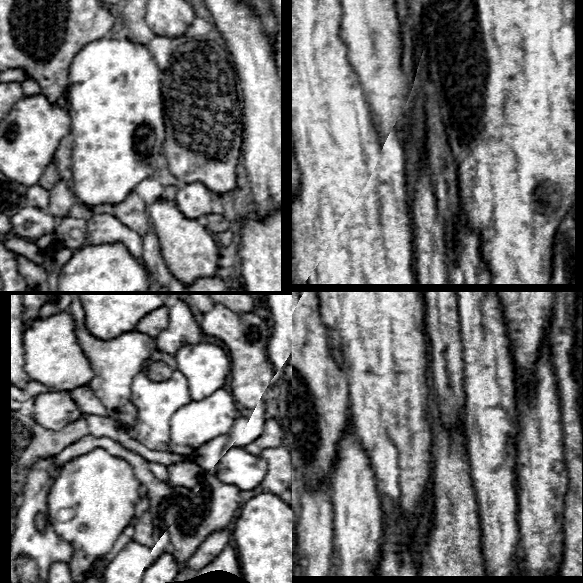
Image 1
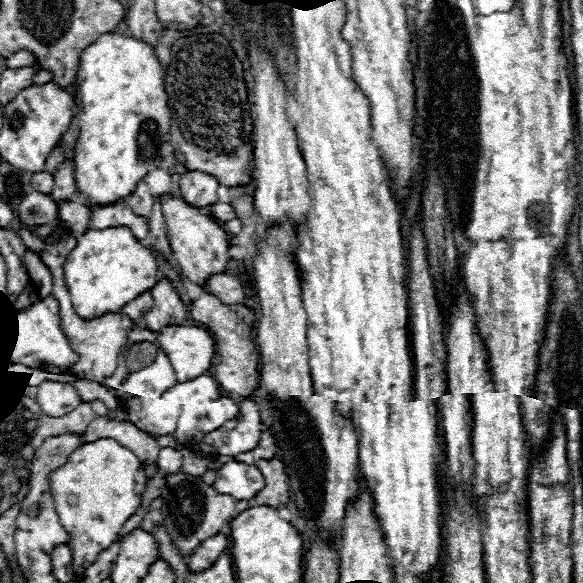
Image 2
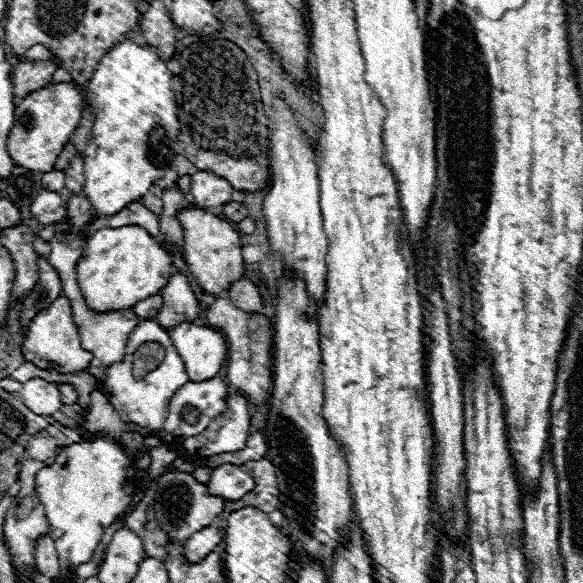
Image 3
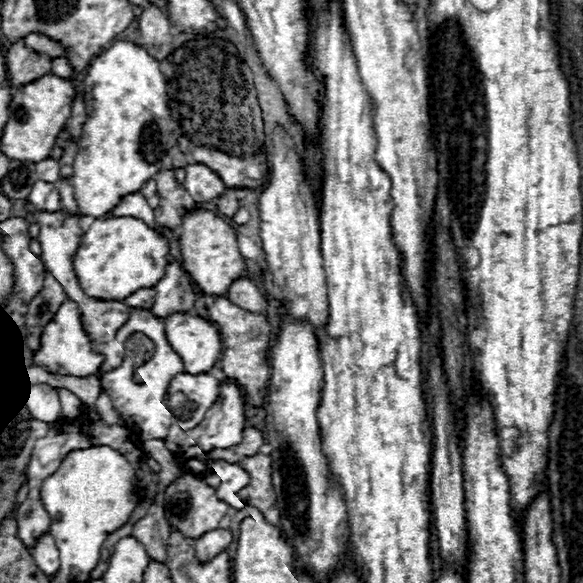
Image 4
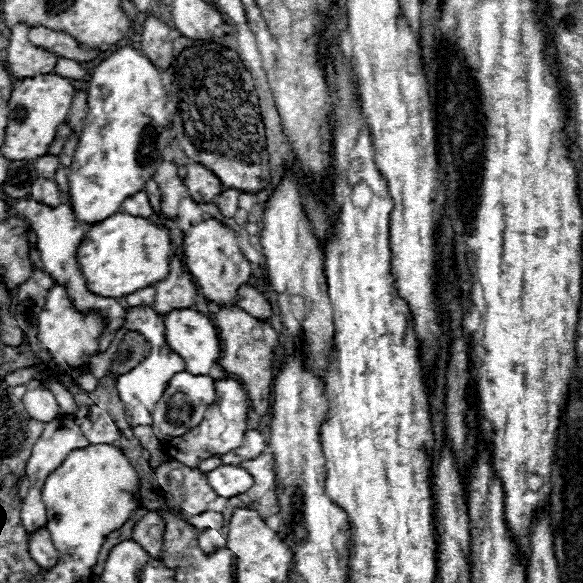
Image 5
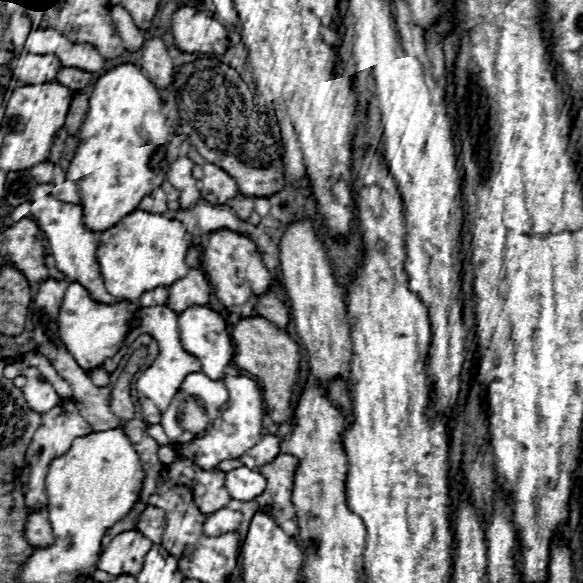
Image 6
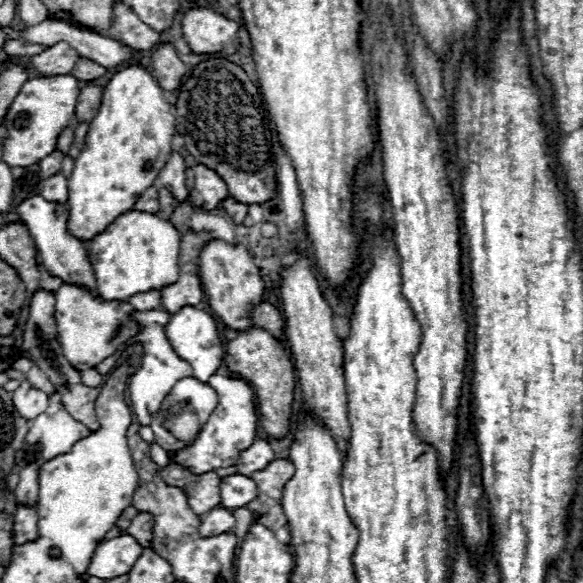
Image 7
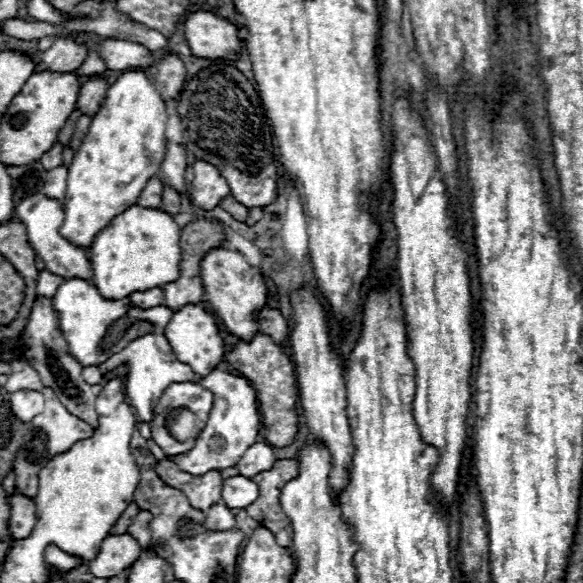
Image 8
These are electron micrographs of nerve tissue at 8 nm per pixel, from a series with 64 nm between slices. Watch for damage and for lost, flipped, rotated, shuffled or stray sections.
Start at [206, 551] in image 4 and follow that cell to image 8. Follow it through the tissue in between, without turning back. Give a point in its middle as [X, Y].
[219, 518]

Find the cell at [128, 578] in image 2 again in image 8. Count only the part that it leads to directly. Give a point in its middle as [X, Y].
[117, 553]

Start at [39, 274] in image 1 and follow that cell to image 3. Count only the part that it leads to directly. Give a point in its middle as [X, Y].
[50, 287]

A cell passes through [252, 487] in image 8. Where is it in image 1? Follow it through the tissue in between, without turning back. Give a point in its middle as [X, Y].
[245, 470]

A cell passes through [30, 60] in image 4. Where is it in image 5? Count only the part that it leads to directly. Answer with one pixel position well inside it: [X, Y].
[25, 62]

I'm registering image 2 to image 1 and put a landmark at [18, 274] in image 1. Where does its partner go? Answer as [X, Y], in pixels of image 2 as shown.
[24, 263]

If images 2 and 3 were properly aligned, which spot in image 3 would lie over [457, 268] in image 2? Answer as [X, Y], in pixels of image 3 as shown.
[468, 269]

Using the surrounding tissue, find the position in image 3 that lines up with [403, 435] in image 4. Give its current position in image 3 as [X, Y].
[409, 441]

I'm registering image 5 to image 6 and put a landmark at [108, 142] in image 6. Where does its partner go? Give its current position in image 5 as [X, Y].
[110, 132]

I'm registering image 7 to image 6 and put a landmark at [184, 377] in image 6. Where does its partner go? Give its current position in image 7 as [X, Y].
[176, 381]

